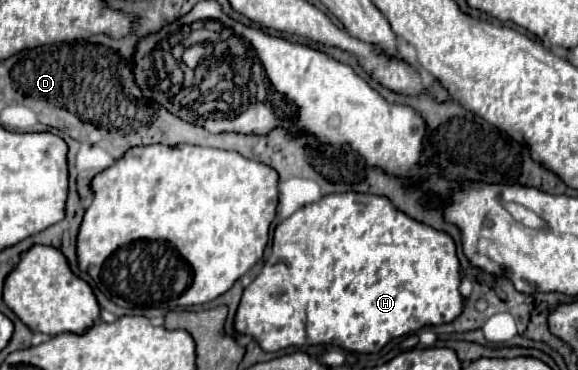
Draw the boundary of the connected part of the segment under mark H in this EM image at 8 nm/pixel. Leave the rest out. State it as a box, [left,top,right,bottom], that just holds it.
[234,194,462,352]

